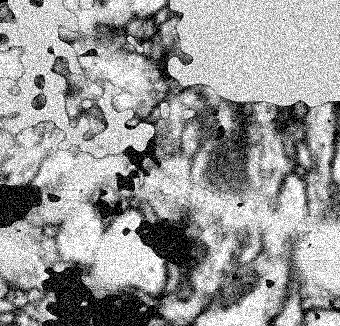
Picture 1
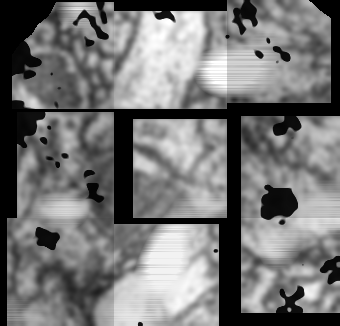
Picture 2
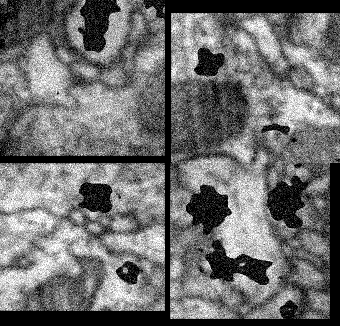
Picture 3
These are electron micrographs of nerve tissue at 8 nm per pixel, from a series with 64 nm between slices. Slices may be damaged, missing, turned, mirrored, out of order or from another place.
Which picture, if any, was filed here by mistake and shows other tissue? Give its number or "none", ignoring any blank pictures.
none

